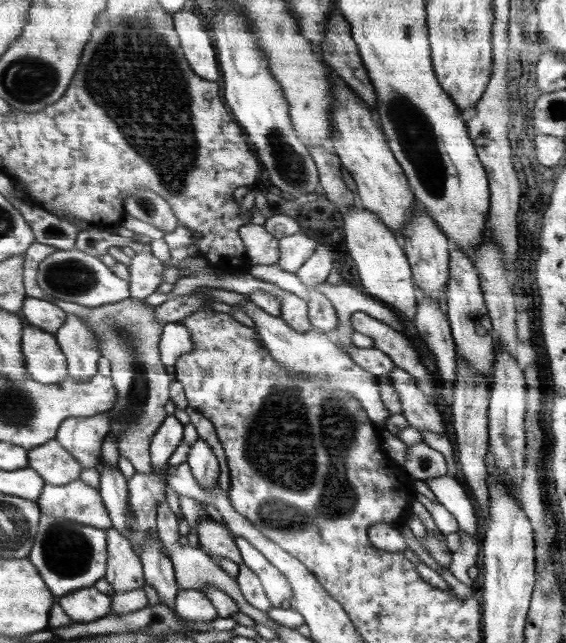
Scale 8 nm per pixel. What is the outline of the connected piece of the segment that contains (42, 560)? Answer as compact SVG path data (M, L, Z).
M41 514L37 535L28 555L29 561L40 571L46 587L58 597L65 596L72 590L96 587L102 594L112 596L114 589L103 577L107 570L106 530L89 528L76 520L54 518Z

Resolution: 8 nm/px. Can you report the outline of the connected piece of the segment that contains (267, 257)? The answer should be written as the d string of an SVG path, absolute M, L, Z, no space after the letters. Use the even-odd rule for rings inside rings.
M246 224L238 230L240 239L246 245L249 265L271 265L278 260L279 239L267 232L263 226Z

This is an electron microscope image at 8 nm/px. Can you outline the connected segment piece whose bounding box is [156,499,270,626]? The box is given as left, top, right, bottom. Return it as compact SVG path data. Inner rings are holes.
M166 499L158 504L156 512L157 534L173 562L176 585L183 590L202 590L207 587L215 587L218 591L224 592L227 596L233 598L242 613L248 615L253 620L262 622L264 626L268 626L268 624L270 624L270 618L268 618L264 612L258 612L258 610L255 610L250 604L248 604L241 594L237 580L230 578L230 576L228 576L228 574L226 574L226 572L204 552L204 550L186 544L182 536L180 536L180 533L178 533L178 518L176 518L176 514L174 514L172 509L168 506Z

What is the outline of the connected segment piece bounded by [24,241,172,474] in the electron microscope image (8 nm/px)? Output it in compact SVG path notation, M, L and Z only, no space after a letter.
M39 244L30 245L24 254L25 293L34 298L44 299L64 310L66 314L76 314L83 322L83 328L94 331L99 337L98 349L100 356L106 358L111 366L111 380L116 388L116 403L108 411L110 418L110 436L114 438L120 456L133 464L135 472L150 473L150 440L156 434L164 419L168 416L164 405L170 400L169 388L172 377L162 364L159 342L164 326L158 322L154 314L154 306L146 306L144 300L126 298L114 304L104 304L99 307L87 307L78 303L54 299L40 290L36 282L38 268L42 260L56 252L56 247Z

